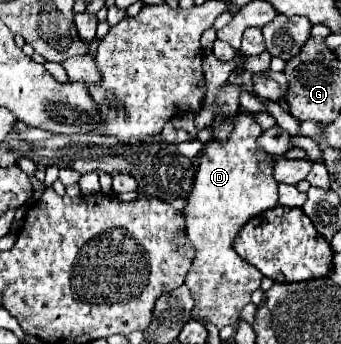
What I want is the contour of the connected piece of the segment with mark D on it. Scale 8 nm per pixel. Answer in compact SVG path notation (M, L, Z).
M242 110L236 116L234 130L226 142L206 144L200 156L194 192L184 208L188 240L196 246L194 262L186 274L186 286L196 302L192 318L206 318L218 328L236 326L240 322L238 312L250 302L250 294L260 288L262 280L262 272L252 264L246 264L232 246L242 224L278 204L278 182L272 176L274 162L272 156L256 144L260 134L262 128L256 122L256 116Z

